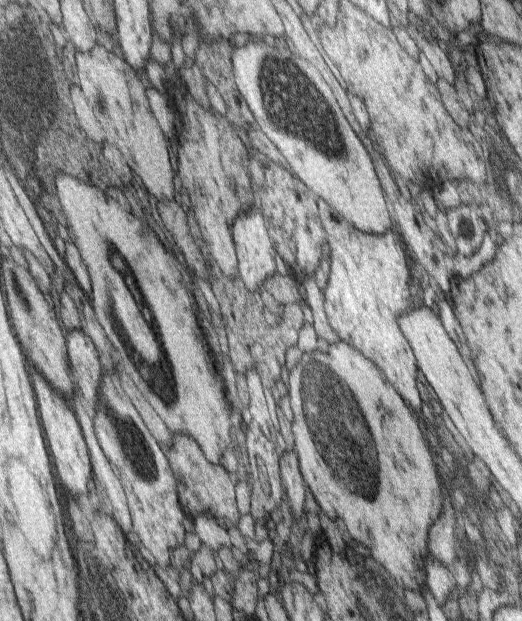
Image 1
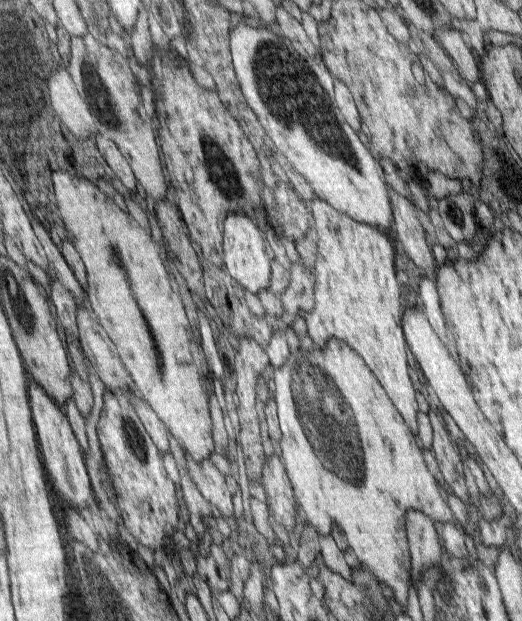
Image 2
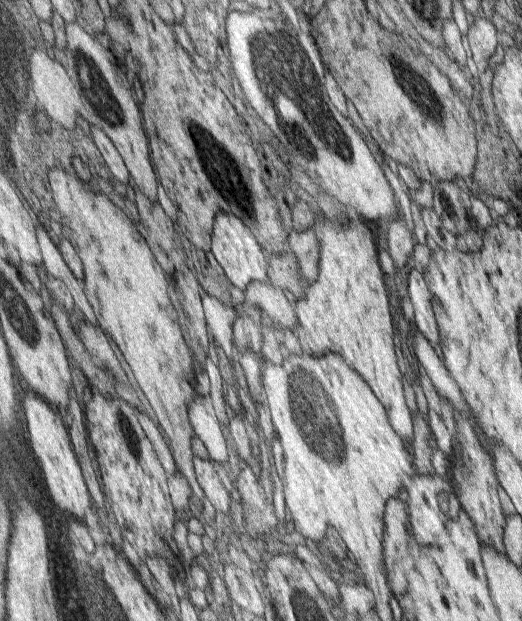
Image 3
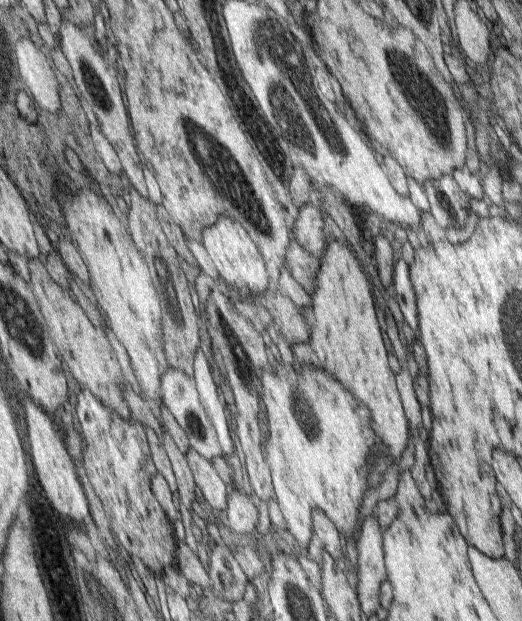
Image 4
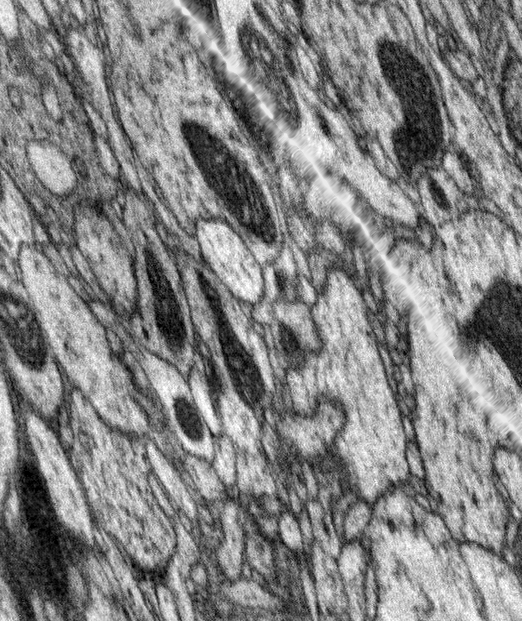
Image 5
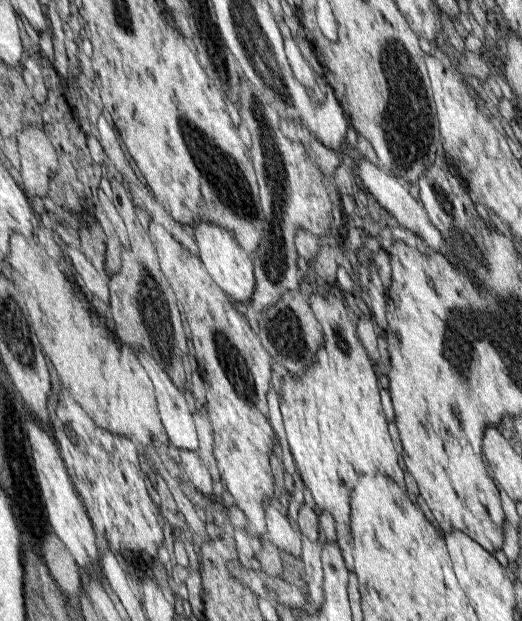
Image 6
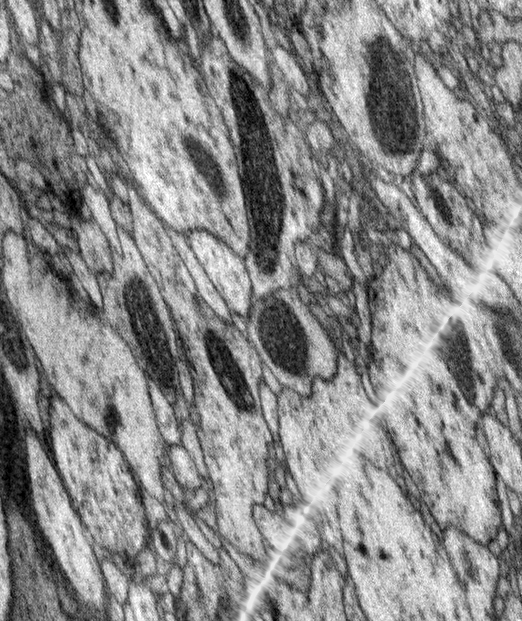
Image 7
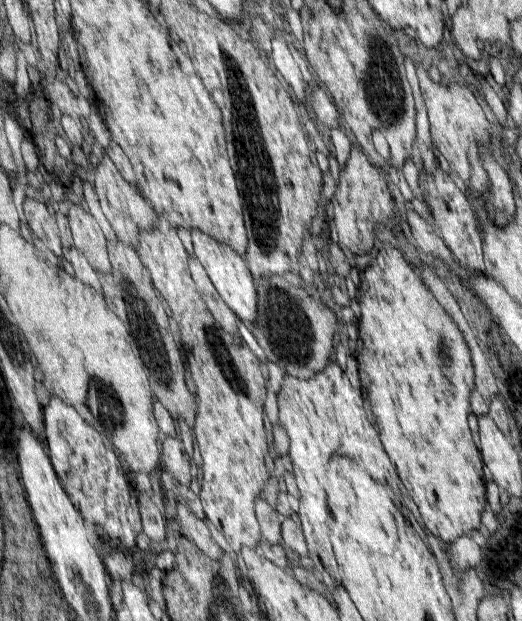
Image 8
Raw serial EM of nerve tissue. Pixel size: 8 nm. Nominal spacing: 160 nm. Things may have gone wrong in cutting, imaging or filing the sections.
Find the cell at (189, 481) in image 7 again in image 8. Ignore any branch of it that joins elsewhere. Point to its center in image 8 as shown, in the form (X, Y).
(175, 459)

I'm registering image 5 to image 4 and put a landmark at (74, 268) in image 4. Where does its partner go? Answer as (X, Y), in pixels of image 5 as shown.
(77, 272)

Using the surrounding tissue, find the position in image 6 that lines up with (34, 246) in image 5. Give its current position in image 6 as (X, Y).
(31, 242)

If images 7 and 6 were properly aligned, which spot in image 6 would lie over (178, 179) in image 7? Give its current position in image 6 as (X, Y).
(181, 175)

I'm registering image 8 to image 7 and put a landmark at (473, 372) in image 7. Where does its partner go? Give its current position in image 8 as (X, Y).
(470, 376)

